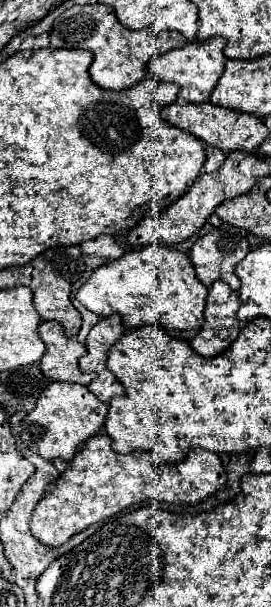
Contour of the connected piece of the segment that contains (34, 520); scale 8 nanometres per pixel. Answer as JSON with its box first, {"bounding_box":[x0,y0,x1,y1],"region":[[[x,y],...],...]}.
{"bounding_box":[31,435,227,547],"region":[[[95,435],[81,445],[69,469],[55,481],[53,493],[43,497],[31,517],[31,533],[49,547],[59,547],[89,525],[121,513],[131,505],[147,501],[195,506],[219,491],[227,481],[219,455],[205,449],[187,451],[179,463],[161,463],[157,453],[133,451],[121,455],[111,449],[109,435]]]}

